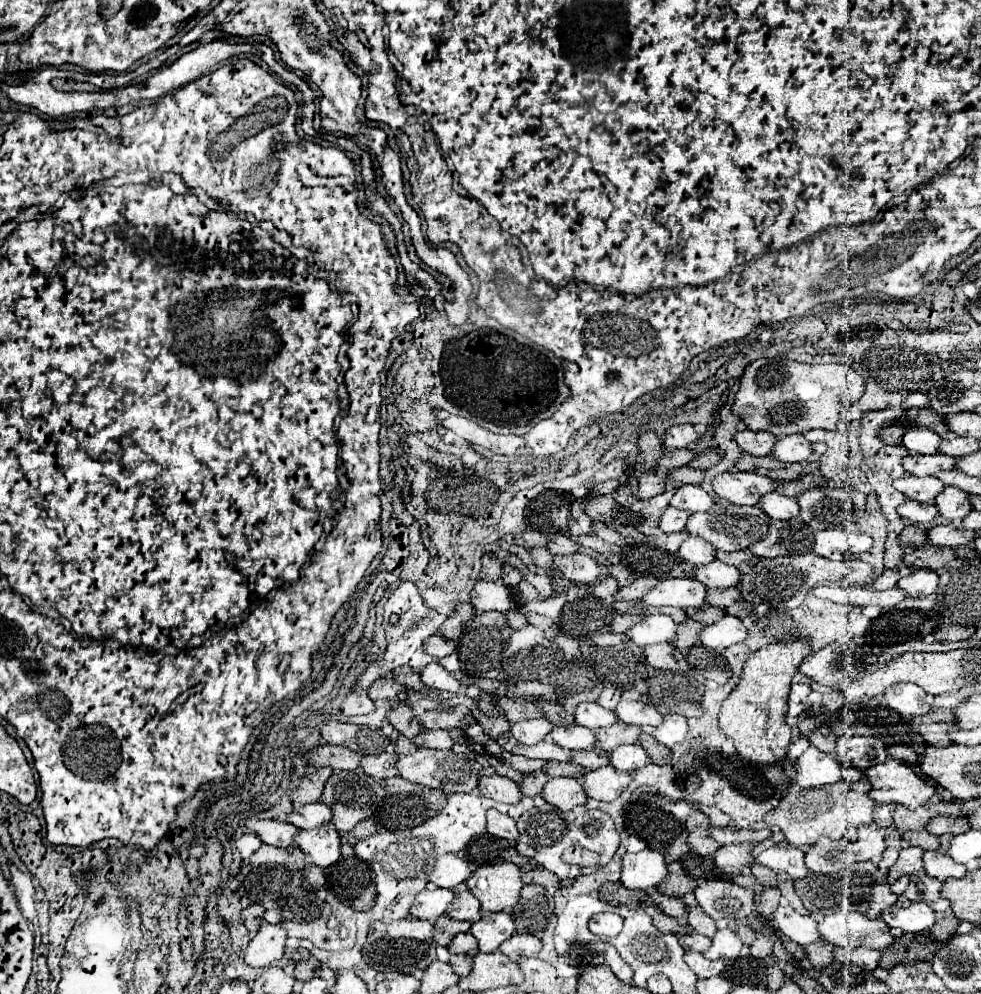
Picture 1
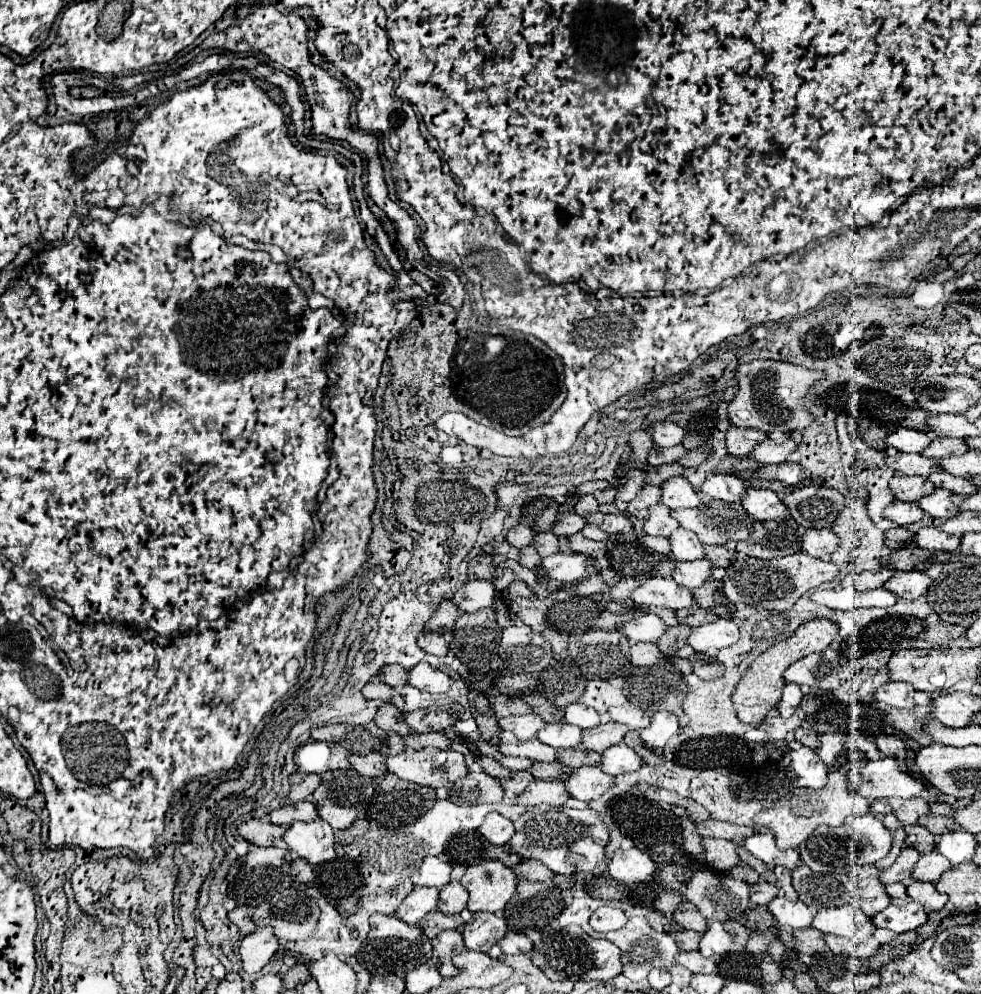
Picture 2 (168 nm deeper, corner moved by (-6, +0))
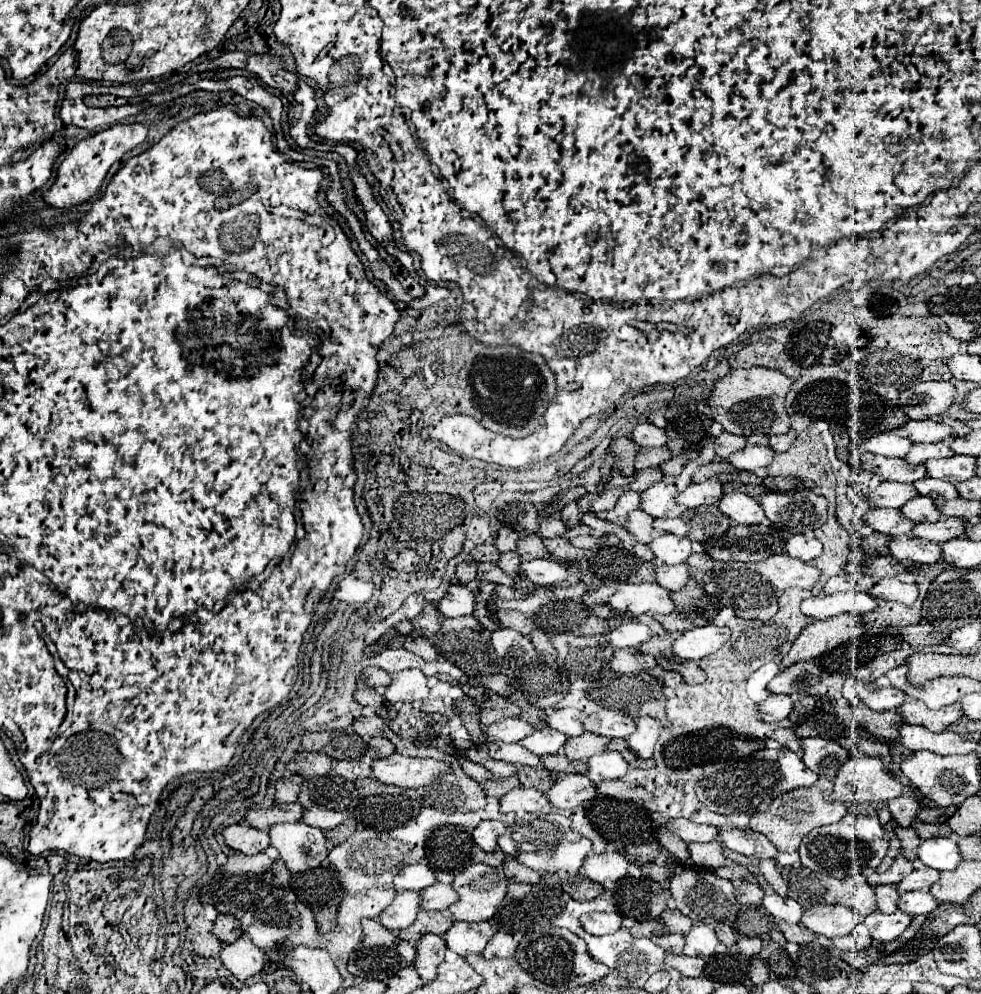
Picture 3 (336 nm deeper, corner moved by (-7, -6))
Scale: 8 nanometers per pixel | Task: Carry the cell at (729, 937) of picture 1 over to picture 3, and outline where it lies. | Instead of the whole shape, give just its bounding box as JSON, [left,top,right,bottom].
[683,923,719,957]

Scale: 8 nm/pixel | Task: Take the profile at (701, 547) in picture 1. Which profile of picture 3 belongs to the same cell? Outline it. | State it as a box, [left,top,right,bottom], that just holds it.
[649,533,693,565]

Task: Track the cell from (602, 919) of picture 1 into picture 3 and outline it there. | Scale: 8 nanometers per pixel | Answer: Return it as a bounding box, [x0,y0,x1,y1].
[579,913,621,935]

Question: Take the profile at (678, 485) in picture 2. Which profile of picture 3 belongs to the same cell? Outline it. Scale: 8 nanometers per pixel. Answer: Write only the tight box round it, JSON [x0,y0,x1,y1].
[639,481,681,519]

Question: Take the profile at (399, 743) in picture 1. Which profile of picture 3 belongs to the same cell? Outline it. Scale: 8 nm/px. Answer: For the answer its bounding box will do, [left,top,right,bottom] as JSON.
[367,737,395,757]

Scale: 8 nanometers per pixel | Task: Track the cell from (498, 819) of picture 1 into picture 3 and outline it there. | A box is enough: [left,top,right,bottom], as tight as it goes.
[473,821,505,851]

